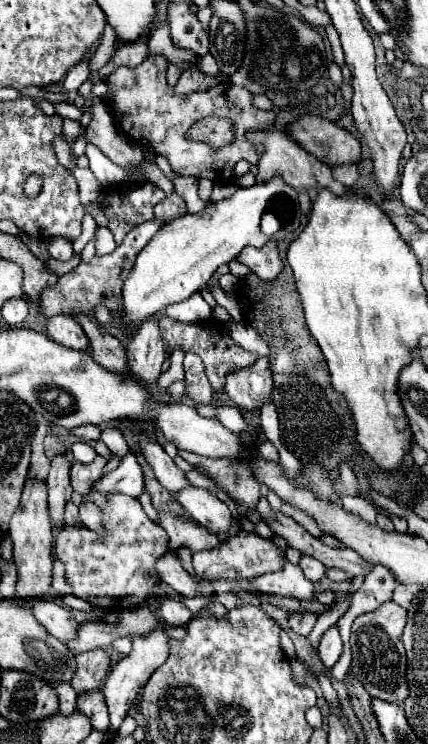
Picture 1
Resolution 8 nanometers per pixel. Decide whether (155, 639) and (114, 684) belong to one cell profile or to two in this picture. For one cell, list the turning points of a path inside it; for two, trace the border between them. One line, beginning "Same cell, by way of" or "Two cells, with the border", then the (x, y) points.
Same cell, by way of (117, 680)

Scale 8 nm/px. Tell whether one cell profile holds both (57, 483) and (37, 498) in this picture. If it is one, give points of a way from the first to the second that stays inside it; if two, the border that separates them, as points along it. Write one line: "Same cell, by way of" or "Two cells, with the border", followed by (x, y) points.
Two cells, with the border (46, 480), (49, 517), (55, 529)

